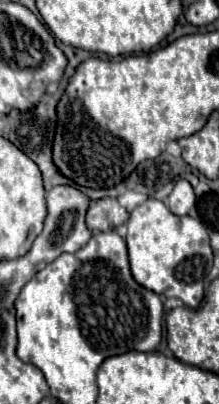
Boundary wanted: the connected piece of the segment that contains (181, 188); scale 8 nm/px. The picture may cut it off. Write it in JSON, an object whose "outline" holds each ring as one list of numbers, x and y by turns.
{"outline":[[187,181,175,183,175,187,173,187,171,195,167,197,165,205,169,205,169,211,171,211,171,213,187,215,189,209,195,207,195,193,193,193,193,187,191,187]]}

